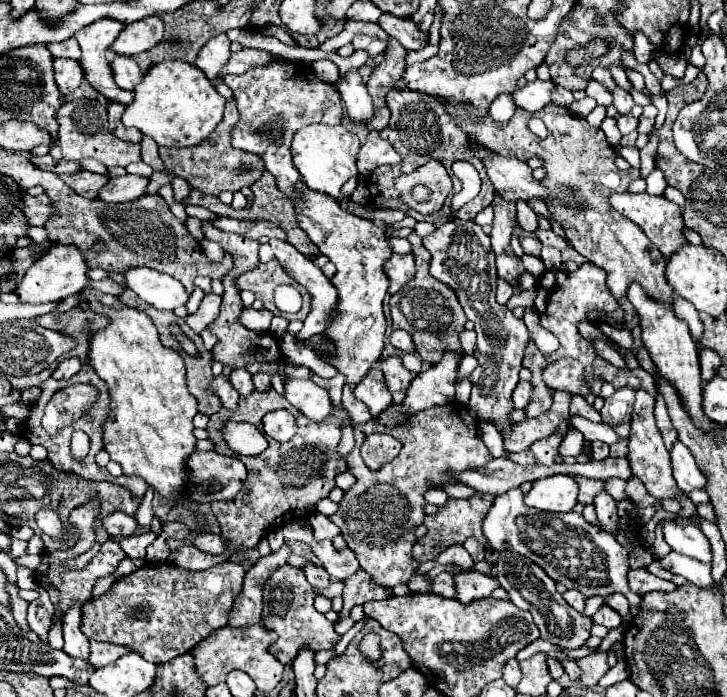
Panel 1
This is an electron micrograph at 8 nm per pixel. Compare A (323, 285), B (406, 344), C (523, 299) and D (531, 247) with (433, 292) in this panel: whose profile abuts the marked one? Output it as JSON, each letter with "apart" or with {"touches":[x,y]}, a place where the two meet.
{"A":"apart","B":{"touches":[411,337]},"C":"apart","D":"apart"}

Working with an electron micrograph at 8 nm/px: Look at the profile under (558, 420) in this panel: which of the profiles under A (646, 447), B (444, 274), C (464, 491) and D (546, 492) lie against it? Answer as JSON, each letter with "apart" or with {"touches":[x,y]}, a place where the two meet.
{"A":"apart","B":{"touches":[511,430]},"C":"apart","D":"apart"}

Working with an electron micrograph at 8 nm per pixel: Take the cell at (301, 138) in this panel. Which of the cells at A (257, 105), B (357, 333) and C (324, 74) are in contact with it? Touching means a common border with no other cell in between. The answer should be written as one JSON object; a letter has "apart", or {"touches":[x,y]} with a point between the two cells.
{"A":{"touches":[292,155]},"B":{"touches":[321,192]},"C":"apart"}

